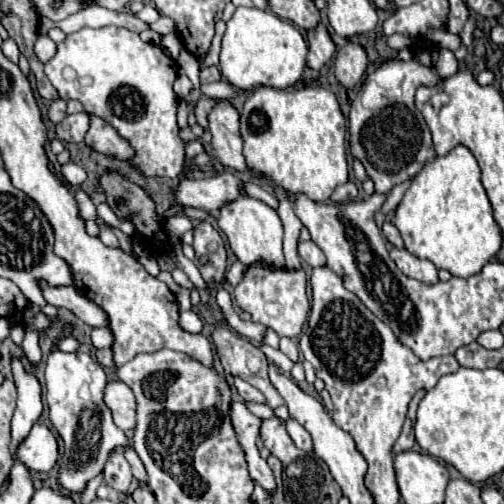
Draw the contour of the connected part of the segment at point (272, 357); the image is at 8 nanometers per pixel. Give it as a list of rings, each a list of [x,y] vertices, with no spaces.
[[[263,344],[260,347],[260,350],[264,352],[269,363],[276,365],[281,371],[285,373],[290,372],[294,366],[294,363],[279,349],[276,350],[266,344]]]

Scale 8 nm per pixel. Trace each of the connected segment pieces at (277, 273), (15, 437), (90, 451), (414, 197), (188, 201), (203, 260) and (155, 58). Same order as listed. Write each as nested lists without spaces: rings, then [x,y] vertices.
[[[260,264],[250,266],[244,280],[236,286],[236,304],[244,312],[250,312],[254,322],[274,328],[278,336],[298,338],[310,310],[310,302],[306,298],[306,274],[304,270],[272,270]]]
[[[18,358],[12,360],[12,372],[14,372],[14,382],[18,388],[18,406],[12,418],[12,454],[14,448],[18,446],[18,440],[30,432],[30,428],[38,422],[42,414],[42,400],[40,400],[40,384],[36,376],[24,370],[22,362]]]
[[[54,350],[46,362],[46,402],[50,410],[50,422],[64,440],[64,454],[60,456],[60,468],[56,484],[70,494],[82,494],[86,484],[102,474],[102,422],[114,422],[110,408],[104,404],[104,388],[108,384],[104,368],[88,354],[64,354]]]
[[[462,144],[452,148],[446,156],[436,156],[414,176],[396,208],[394,226],[400,230],[410,254],[428,258],[436,268],[444,268],[460,278],[478,274],[502,246],[502,232],[480,182],[478,162]]]
[[[222,172],[202,180],[182,180],[176,188],[176,202],[216,214],[222,206],[230,204],[242,194],[244,182],[230,172]]]
[[[200,222],[194,228],[194,264],[198,266],[206,284],[226,282],[226,248],[220,232],[210,222]]]
[[[104,26],[98,30],[82,28],[74,34],[68,34],[66,40],[58,44],[56,56],[50,62],[46,62],[46,76],[58,90],[60,98],[80,100],[88,114],[106,120],[120,132],[122,138],[126,138],[134,146],[136,150],[134,164],[138,172],[142,172],[144,176],[176,178],[184,170],[186,164],[184,142],[178,136],[178,124],[176,124],[178,96],[172,90],[172,84],[178,76],[176,62],[168,58],[160,46],[142,42],[140,36],[128,28],[118,28],[118,26]]]

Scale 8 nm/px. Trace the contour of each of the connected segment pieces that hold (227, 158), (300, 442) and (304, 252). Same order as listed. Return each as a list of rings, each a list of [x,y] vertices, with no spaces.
[[[216,100],[216,104],[208,112],[208,130],[212,134],[212,152],[216,160],[234,170],[248,170],[242,156],[242,138],[238,136],[238,110],[230,100]]]
[[[288,420],[286,426],[288,426],[288,434],[294,440],[294,444],[300,450],[304,450],[304,452],[312,452],[312,438],[310,438],[310,434],[296,420]]]
[[[308,240],[308,242],[300,242],[300,244],[298,244],[298,252],[300,252],[300,258],[302,258],[306,264],[310,264],[312,268],[316,268],[316,266],[324,266],[324,264],[326,264],[326,256],[324,256],[324,252],[322,252],[312,240]]]

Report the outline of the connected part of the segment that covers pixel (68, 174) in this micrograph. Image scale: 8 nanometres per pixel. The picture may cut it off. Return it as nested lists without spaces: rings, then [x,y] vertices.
[[[70,161],[60,166],[60,172],[62,172],[62,176],[64,176],[70,184],[82,184],[87,178],[87,174],[83,168],[80,168]]]

